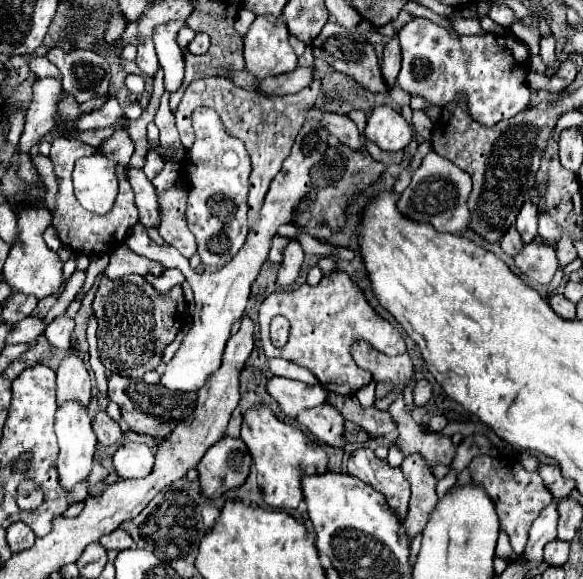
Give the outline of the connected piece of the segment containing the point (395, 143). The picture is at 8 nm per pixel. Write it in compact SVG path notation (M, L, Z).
M376 107L366 125L366 139L384 151L400 151L412 141L410 123L392 107Z

